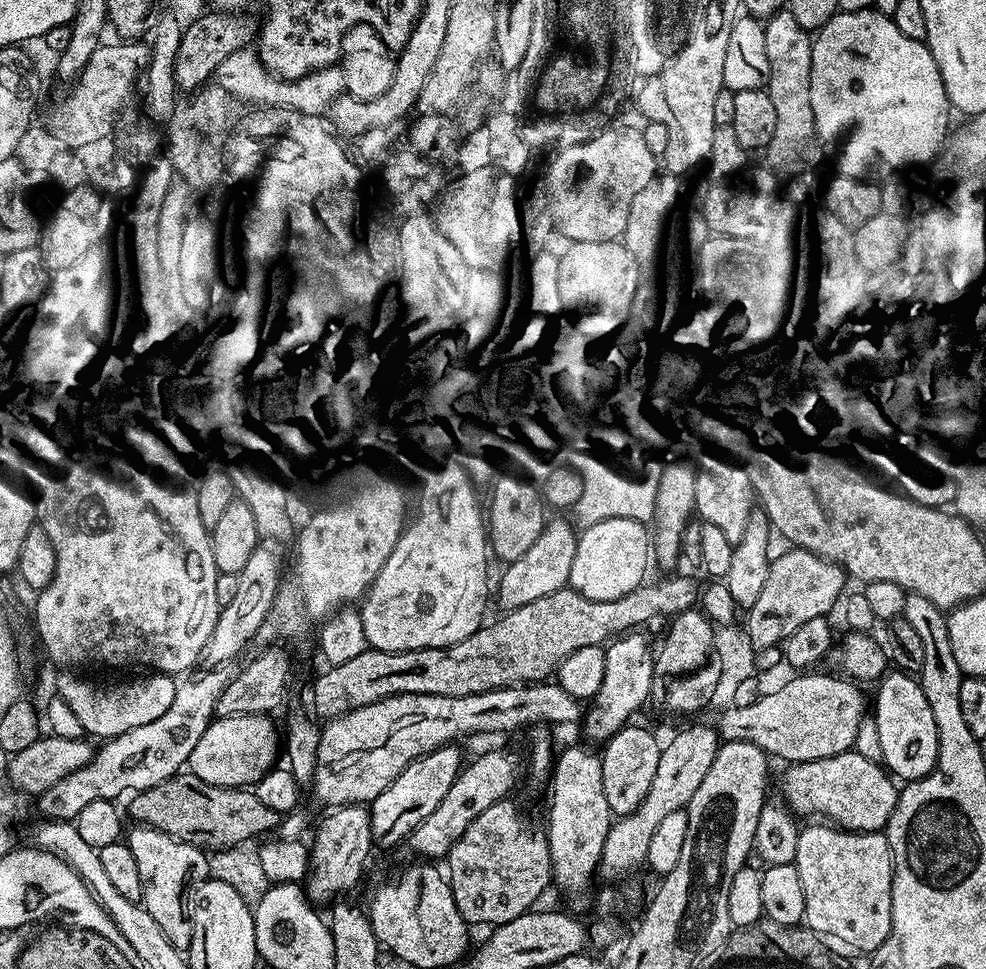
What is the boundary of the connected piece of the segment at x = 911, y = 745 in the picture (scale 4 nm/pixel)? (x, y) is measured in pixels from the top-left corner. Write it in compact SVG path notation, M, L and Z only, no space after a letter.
M900 670L889 671L878 687L874 719L882 746L883 767L901 781L921 780L932 773L938 758L938 730L934 726L934 714L930 714L930 702L926 702L919 679Z

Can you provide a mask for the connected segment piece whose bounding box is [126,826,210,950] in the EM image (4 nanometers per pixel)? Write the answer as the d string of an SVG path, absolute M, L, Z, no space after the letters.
M147 826L133 827L133 832L126 836L129 850L138 862L138 872L142 878L142 906L162 926L162 934L170 938L175 948L187 950L192 941L192 922L190 908L184 905L184 895L193 886L199 886L209 879L208 860L205 849L195 848L181 840L175 840L170 834Z

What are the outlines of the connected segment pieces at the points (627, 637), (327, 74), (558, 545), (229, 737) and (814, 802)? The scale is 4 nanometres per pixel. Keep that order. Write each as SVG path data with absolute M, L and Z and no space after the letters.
M632 630L619 638L613 639L604 648L606 658L606 674L604 675L600 692L591 701L592 709L582 716L582 729L588 740L607 742L616 732L629 723L628 720L640 707L649 703L652 695L652 665L654 663L654 648L648 645L648 640L640 630Z
M241 50L230 54L226 62L222 62L216 70L215 79L218 83L237 97L245 105L267 106L270 108L292 108L295 112L320 114L345 91L344 72L338 66L323 68L321 72L309 72L301 80L281 80L272 75L255 51Z
M549 523L544 533L526 550L526 554L507 565L504 577L500 580L500 604L505 613L514 611L534 599L544 598L569 587L570 566L574 566L574 552L578 539L577 529L572 529L568 524Z
M221 715L214 719L190 753L187 771L215 788L255 786L277 763L276 728L268 720L267 715Z
M851 750L818 761L789 763L784 769L782 796L797 817L820 817L850 832L887 829L890 814L894 814L898 784L877 761Z

